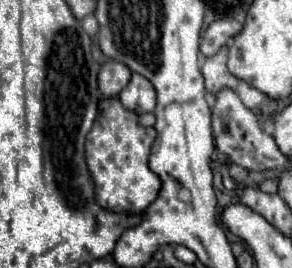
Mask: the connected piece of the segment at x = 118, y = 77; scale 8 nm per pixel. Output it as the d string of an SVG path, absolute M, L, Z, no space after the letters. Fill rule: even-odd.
M116 60L106 62L98 74L100 92L106 96L118 96L128 86L130 78L132 78L132 70L126 64Z

